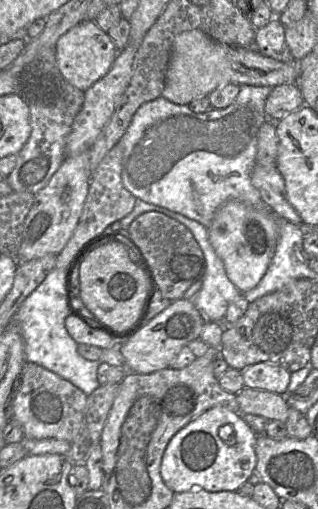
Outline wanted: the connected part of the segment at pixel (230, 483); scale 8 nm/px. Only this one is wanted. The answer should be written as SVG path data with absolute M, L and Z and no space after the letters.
M213 407L188 423L169 441L161 463L161 477L174 493L204 489L208 492L237 491L249 479L257 465L257 434L243 419L243 415L225 407Z

